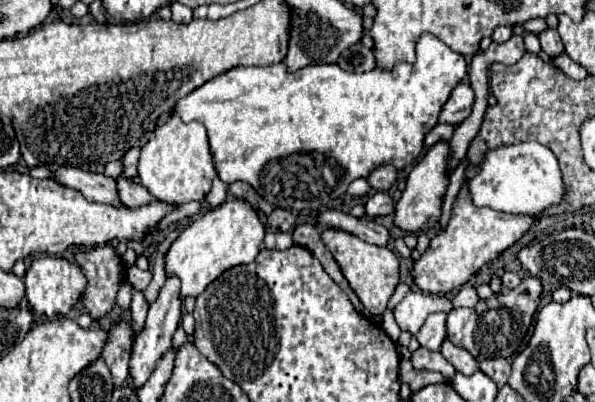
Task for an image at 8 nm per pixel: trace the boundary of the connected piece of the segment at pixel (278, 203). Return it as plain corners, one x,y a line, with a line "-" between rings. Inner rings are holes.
425,33
421,35
419,43
417,43
417,59
415,63
397,63
391,71
389,69
381,69
375,67
369,73
349,73
343,71
339,65
309,65
303,67
295,73
287,73
283,63
277,65
267,65
267,67
233,67
231,71
217,75
215,79
207,81
205,85
197,87
193,93
189,93
185,99
181,99
173,111
177,111
181,115
183,121
201,121
207,129
209,135
209,145
213,149
213,157
215,157
215,167
217,167
217,175
223,183
233,183
233,181
247,181
253,185
253,189
273,207
281,207
281,209
291,209
291,211
303,211
303,209
311,209
311,211
319,211
321,207
325,207
329,201
345,195
347,187
351,185
351,181
359,179
359,177
369,177
369,173
381,165
395,165
397,171
403,171
407,165
411,165
423,151
423,143
425,143
425,135
439,123
439,113
443,109
443,105
447,103
453,87
467,75
467,63
465,59
451,51
443,41
439,41
435,35

